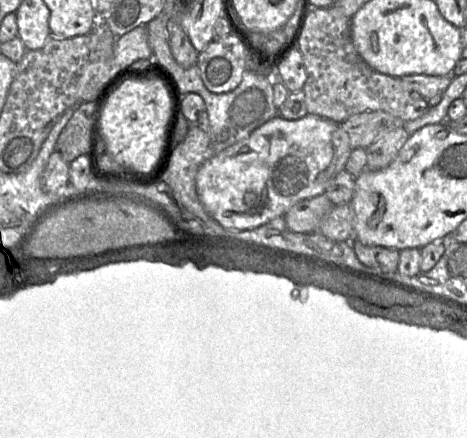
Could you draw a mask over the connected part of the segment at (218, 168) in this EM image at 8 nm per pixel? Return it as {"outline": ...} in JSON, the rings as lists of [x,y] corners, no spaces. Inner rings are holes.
{"outline":[[[277,114],[273,118],[266,121],[260,127],[255,129],[248,137],[236,142],[235,144],[227,147],[221,152],[215,154],[206,160],[199,168],[196,174],[196,190],[199,199],[205,209],[219,222],[227,227],[238,228],[255,228],[262,225],[278,216],[284,216],[286,211],[297,202],[325,193],[327,187],[334,179],[334,177],[342,170],[345,169],[346,162],[352,152],[350,145],[350,138],[347,132],[342,128],[341,122],[315,115],[307,114],[300,119],[287,120],[282,115]]]}

